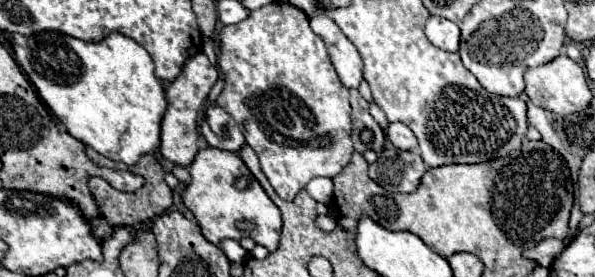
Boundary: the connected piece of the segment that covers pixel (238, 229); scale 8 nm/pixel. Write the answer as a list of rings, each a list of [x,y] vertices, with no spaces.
[[[211,147],[199,149],[195,161],[189,165],[189,173],[191,181],[183,191],[183,203],[195,215],[205,239],[221,245],[225,239],[239,241],[251,237],[269,251],[279,247],[281,213],[237,153]]]

